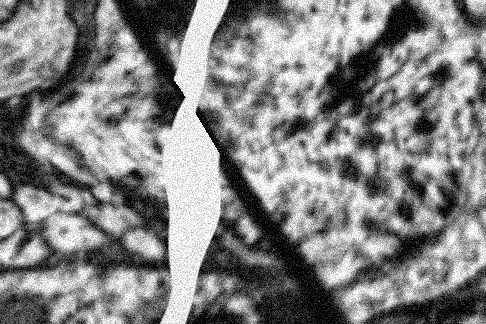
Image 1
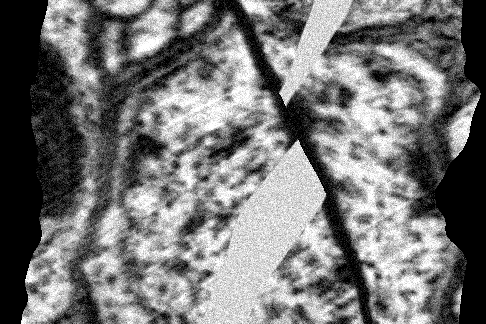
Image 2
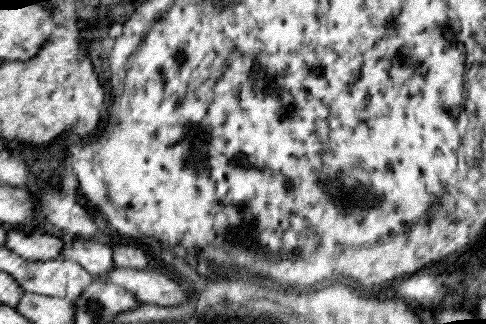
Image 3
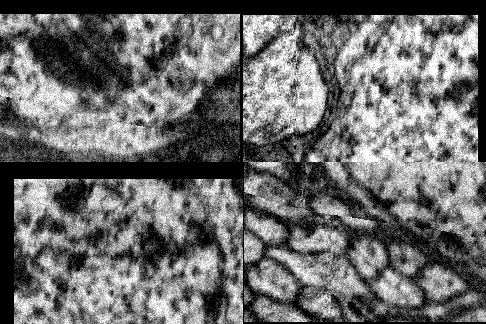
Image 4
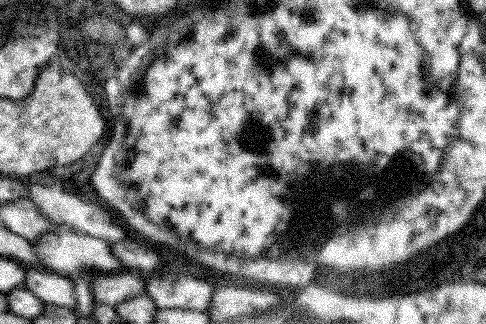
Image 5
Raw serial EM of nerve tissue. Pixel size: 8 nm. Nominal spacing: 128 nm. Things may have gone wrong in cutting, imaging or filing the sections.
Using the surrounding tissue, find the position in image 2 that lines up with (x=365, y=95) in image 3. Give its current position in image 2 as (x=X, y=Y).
(x=324, y=291)

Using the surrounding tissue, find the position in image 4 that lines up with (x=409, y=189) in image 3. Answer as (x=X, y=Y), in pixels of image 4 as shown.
(x=139, y=54)

